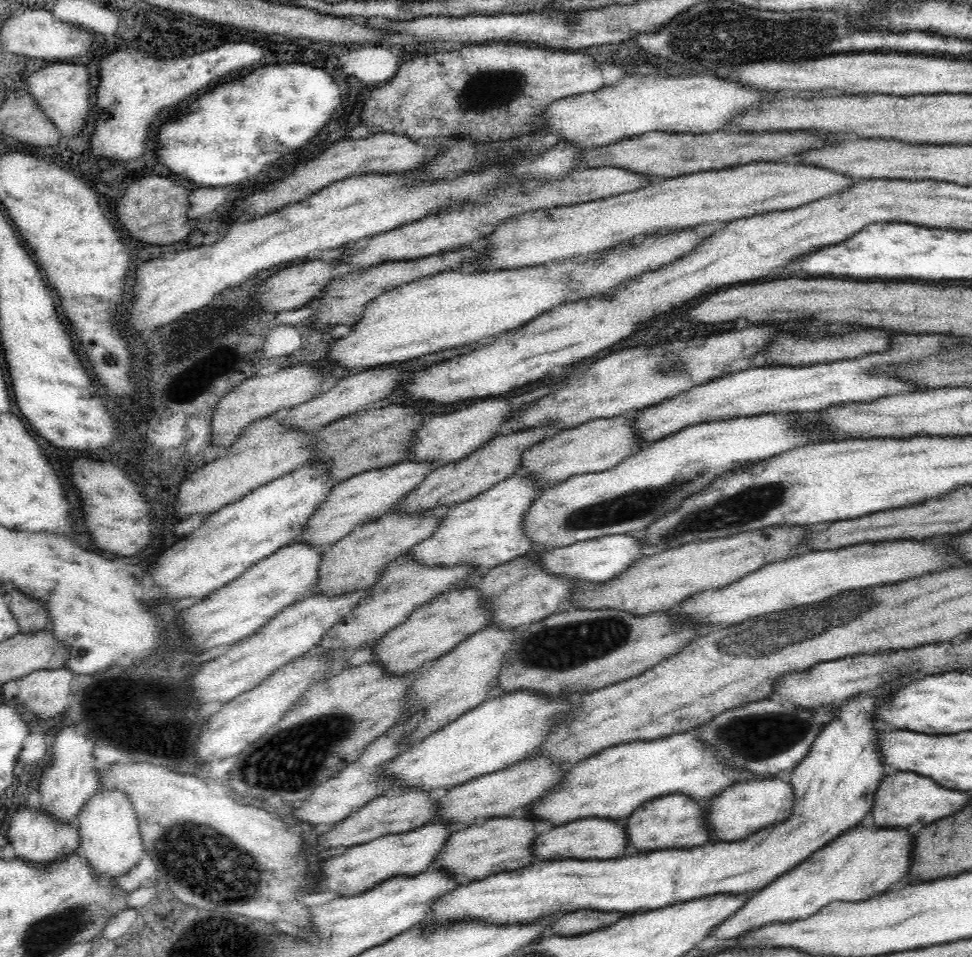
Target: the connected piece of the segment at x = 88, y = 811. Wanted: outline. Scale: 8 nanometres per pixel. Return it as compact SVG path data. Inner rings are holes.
M99 785L80 809L77 826L81 838L78 851L85 861L92 865L96 874L110 872L116 878L129 871L134 864L138 864L145 851L140 827L138 827L138 815L132 807L130 797L120 787L106 789Z

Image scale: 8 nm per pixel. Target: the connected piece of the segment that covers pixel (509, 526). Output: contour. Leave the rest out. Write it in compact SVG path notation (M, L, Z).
M518 472L509 476L506 480L494 484L490 490L466 502L448 507L444 520L440 522L434 536L422 540L414 548L410 548L407 554L426 565L470 563L484 569L522 556L534 545L528 533L524 532L524 520L528 508L532 506L534 498L538 498L547 488L548 486L542 486L542 483L530 473Z

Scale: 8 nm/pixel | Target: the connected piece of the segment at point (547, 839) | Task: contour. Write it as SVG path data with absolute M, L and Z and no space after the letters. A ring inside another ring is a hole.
M582 818L574 820L562 826L540 834L534 840L534 857L536 861L550 859L572 859L576 860L612 860L626 856L628 848L628 832L624 824L618 824L614 820L602 820L602 818Z

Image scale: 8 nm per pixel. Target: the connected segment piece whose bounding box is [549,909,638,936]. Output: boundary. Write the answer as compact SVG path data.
M578 909L577 911L562 914L549 928L557 932L559 936L576 936L598 930L622 918L632 916L638 912L606 912L596 909Z

